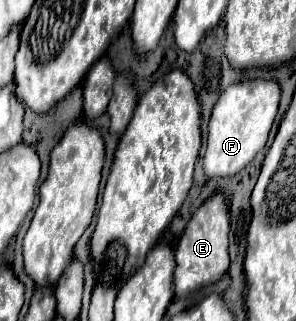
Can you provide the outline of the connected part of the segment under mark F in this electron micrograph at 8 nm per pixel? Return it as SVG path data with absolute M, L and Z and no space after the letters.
M244 80L228 86L214 104L208 146L204 154L204 170L208 178L228 178L238 174L264 148L280 102L280 86L276 80Z

